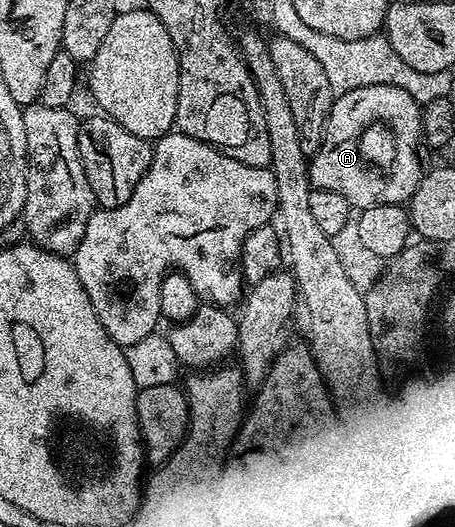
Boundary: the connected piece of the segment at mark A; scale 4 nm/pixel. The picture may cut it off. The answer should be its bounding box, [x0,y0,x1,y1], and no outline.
[307,86,425,210]

